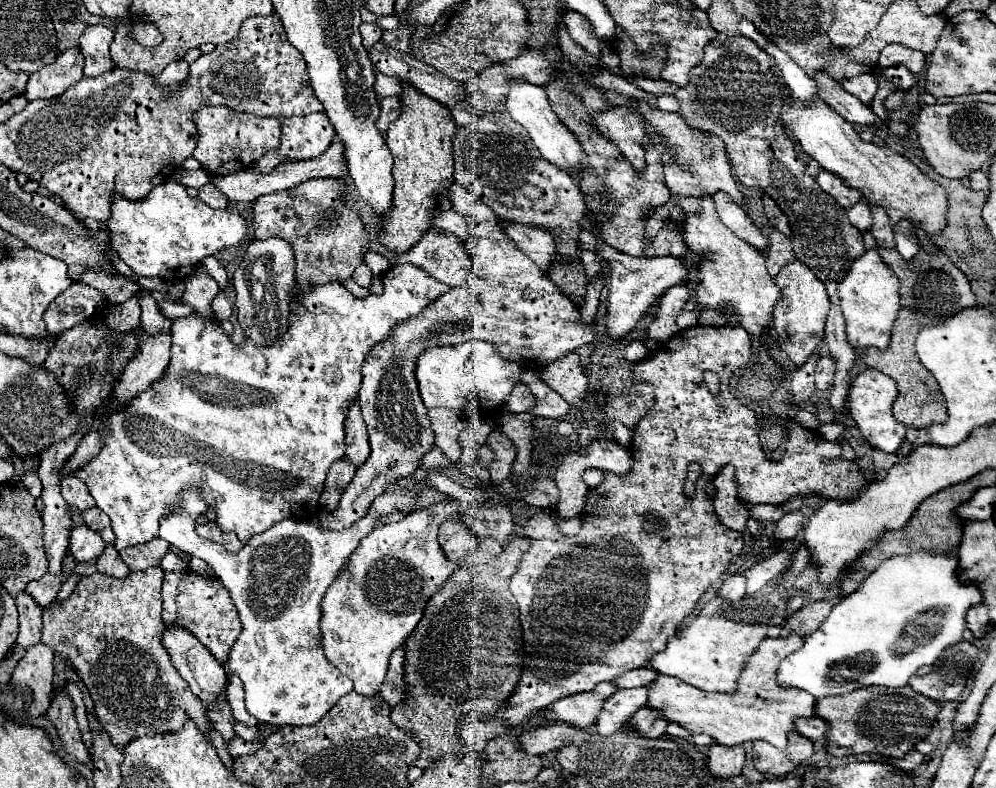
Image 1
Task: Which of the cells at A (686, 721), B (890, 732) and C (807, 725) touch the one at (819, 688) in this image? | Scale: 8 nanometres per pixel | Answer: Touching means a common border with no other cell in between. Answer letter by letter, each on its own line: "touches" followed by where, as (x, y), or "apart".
A: touches (794, 687)
B: touches (861, 688)
C: apart

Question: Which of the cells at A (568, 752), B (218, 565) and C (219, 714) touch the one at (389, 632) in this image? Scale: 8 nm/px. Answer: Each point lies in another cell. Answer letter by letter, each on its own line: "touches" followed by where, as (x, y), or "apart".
A: apart
B: touches (321, 612)
C: apart

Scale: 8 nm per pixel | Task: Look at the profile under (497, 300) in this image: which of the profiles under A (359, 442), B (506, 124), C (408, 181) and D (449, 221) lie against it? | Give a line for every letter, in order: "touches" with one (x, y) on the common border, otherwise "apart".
A: touches (367, 433)
B: touches (475, 197)
C: touches (448, 195)
D: touches (465, 221)

